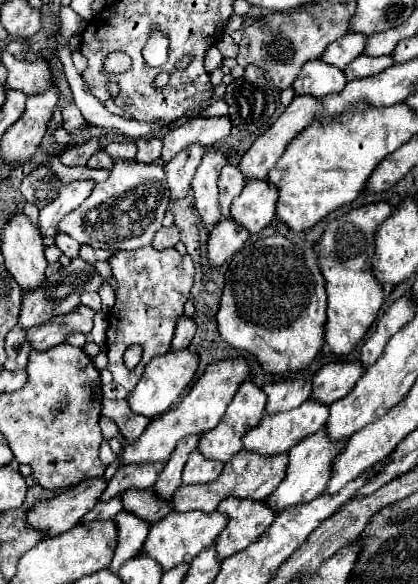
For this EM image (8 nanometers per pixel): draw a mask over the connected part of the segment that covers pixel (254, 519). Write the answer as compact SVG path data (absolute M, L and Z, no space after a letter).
M225 498L217 506L217 512L229 516L227 526L217 536L217 542L215 542L219 560L247 548L275 520L275 514L271 514L271 510L263 506L263 500L255 502L247 498L245 500Z

